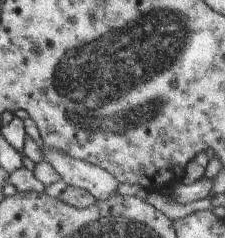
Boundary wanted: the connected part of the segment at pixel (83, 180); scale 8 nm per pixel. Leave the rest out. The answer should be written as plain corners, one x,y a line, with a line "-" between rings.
44,145
40,150
43,160
56,170
67,186
88,191
96,201
104,201
118,195
116,187
120,182
105,169
58,153

